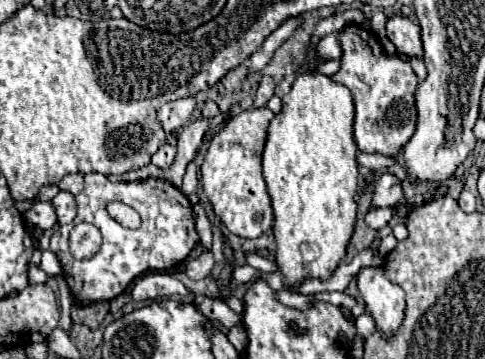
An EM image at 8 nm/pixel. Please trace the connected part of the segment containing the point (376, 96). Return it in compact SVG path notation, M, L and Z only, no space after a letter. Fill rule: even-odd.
M347 25L341 33L341 69L331 75L333 81L351 89L355 101L355 143L363 153L397 155L415 131L415 87L417 77L409 63L389 57L379 45L373 31L365 31L357 25Z

